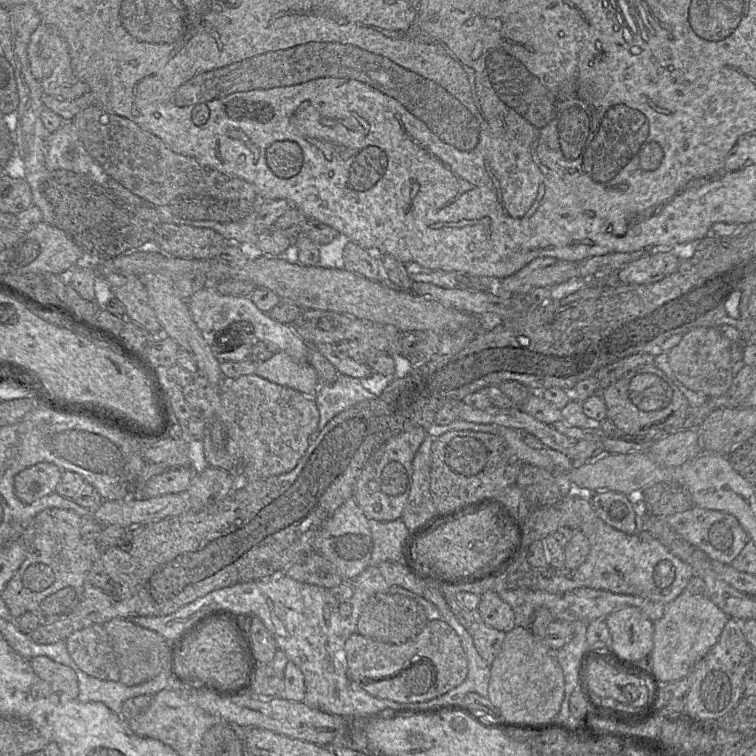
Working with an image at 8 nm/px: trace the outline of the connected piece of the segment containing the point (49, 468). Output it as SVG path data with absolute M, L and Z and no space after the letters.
M42 462L24 469L14 477L14 490L24 504L56 492L63 470L52 463Z

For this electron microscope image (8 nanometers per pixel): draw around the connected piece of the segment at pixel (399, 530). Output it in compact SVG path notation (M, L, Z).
M402 519L380 522L368 520L372 537L372 552L370 566L377 566L381 562L400 562L401 544L410 530Z

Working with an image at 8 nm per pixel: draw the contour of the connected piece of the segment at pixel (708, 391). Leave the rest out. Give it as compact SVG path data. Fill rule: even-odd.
M694 327L683 334L679 343L668 353L668 362L676 378L688 389L701 393L707 398L719 397L728 391L731 386L733 375L731 372L732 363L730 358L731 341L721 336L714 327Z

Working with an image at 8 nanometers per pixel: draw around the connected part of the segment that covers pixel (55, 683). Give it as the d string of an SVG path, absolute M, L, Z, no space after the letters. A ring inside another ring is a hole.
M38 656L29 660L36 675L48 682L52 689L70 699L76 699L79 686L76 673L69 667L57 663L46 656Z

